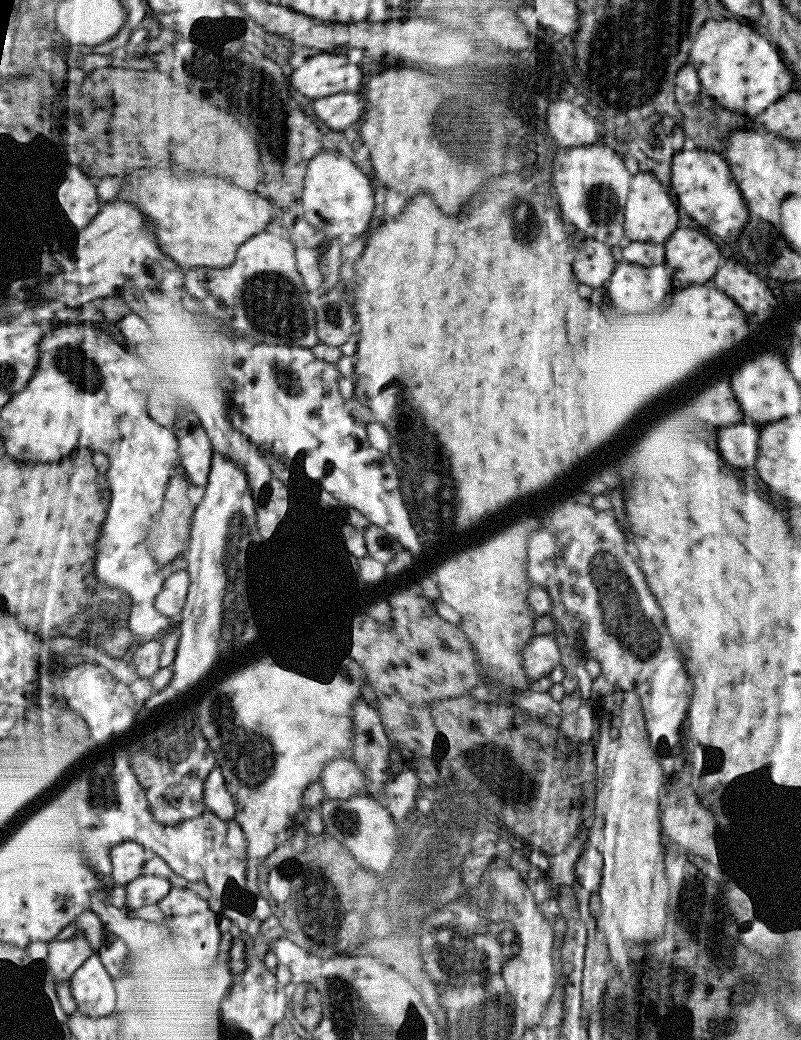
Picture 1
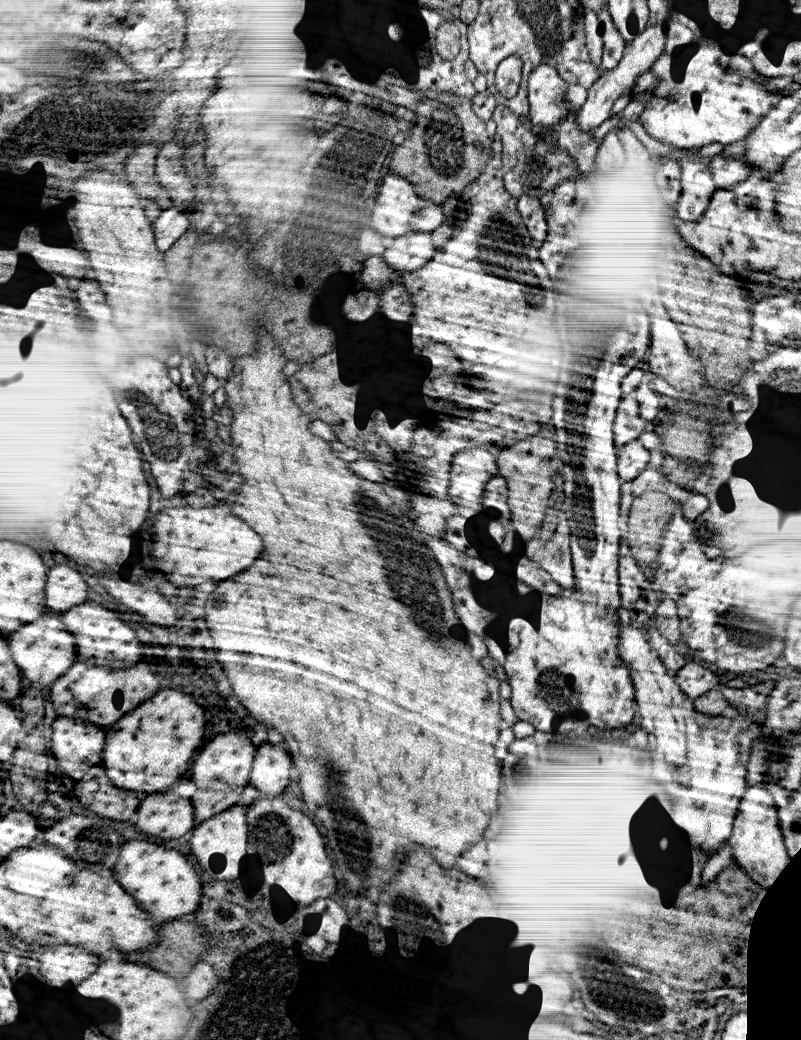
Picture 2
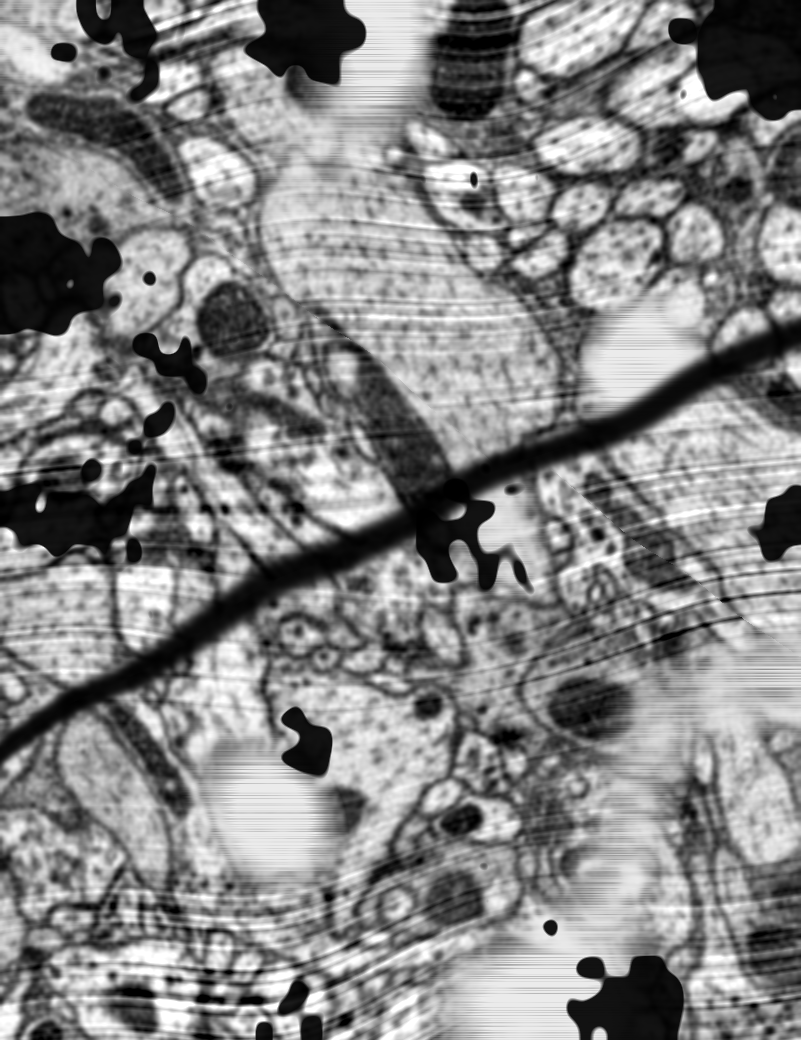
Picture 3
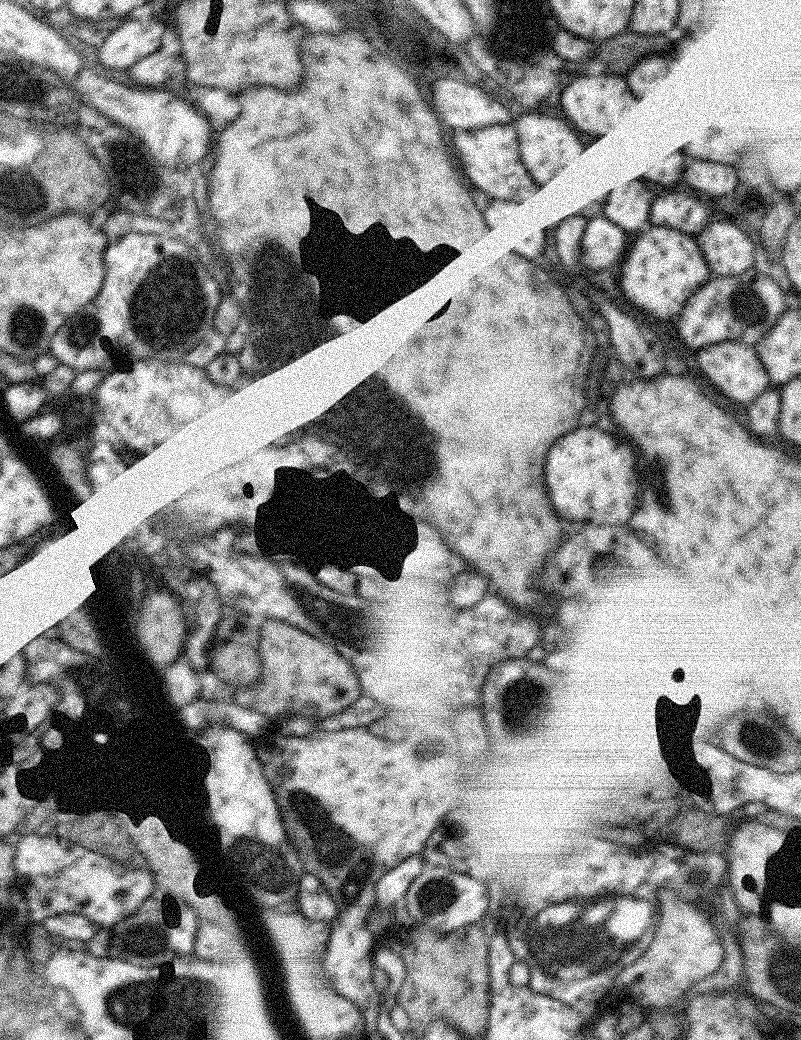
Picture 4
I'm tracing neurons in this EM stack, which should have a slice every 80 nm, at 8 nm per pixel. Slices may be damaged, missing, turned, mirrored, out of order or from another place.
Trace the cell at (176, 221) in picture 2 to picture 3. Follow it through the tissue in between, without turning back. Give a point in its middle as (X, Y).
(703, 766)

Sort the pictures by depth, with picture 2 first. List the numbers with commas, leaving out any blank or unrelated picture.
2, 1, 3, 4

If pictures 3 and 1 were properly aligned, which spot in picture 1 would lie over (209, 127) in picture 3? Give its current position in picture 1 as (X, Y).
(343, 135)

